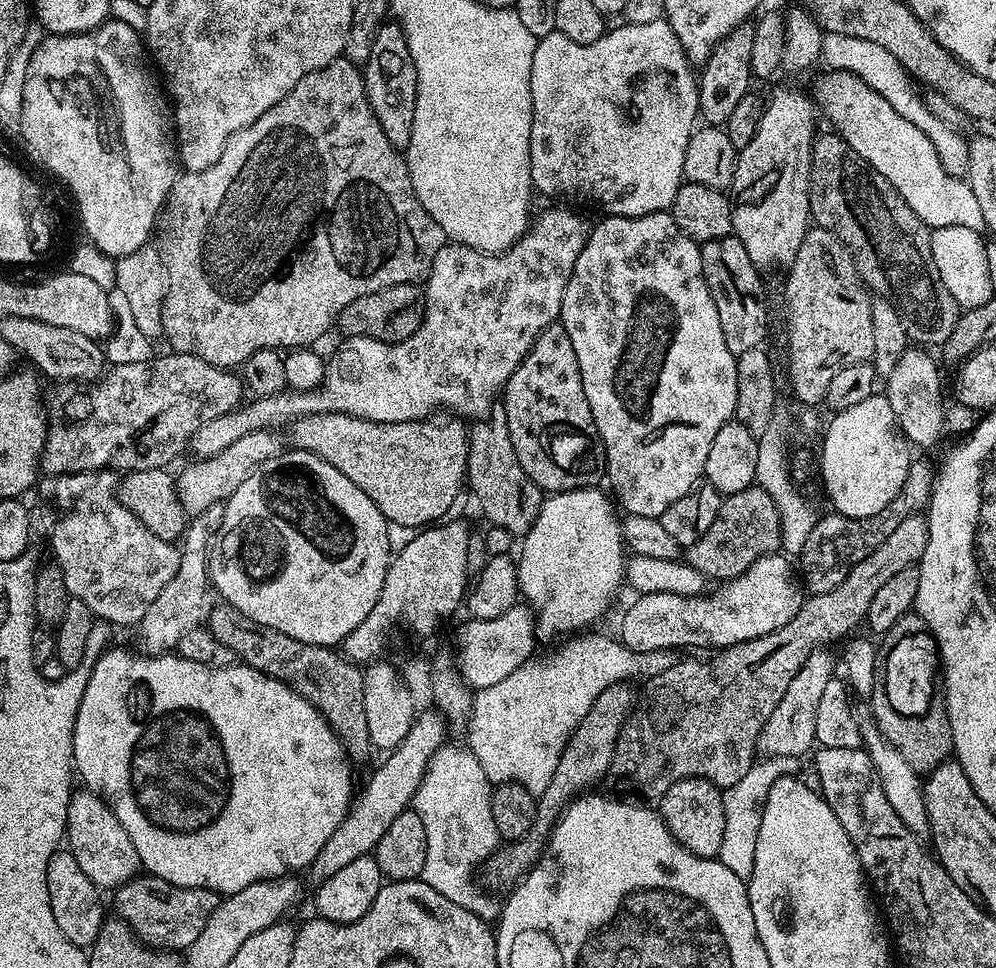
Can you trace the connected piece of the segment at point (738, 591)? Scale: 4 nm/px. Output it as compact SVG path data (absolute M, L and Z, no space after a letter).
M778 552L756 559L743 574L721 587L723 590L718 611L722 620L732 626L732 630L714 634L718 650L776 632L797 614L804 601L804 590L799 579L792 576L786 559L788 558L785 555Z

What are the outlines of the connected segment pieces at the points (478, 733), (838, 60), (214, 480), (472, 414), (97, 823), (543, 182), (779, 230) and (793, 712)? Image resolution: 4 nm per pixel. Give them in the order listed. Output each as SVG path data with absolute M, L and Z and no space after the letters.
M578 634L573 638L568 638L563 641L564 644L549 660L544 660L541 664L529 662L524 664L518 670L514 670L514 674L510 674L510 678L502 678L502 682L494 682L494 686L486 686L479 689L475 693L472 701L472 715L467 721L468 727L468 743L467 747L472 752L474 758L478 758L478 763L486 772L488 778L493 785L505 784L506 782L514 782L518 786L526 786L526 790L530 790L530 794L535 797L540 797L546 790L546 786L550 786L550 778L554 778L554 770L560 761L560 755L564 753L564 748L568 744L568 739L572 737L572 731L577 728L582 722L582 718L586 718L586 714L590 710L590 706L594 706L594 702L598 698L598 694L602 694L602 690L606 690L615 684L623 684L631 681L631 676L644 676L643 678L651 678L662 674L662 670L670 670L668 660L672 660L672 656L650 656L647 652L635 652L628 649L622 644L619 639L611 640L608 636L584 636L588 634Z
M834 32L825 33L821 39L821 55L828 68L835 71L852 72L860 76L876 93L882 94L887 102L906 122L911 122L922 130L934 146L935 153L942 162L943 169L951 177L965 179L969 172L969 141L958 136L951 125L940 120L928 108L925 99L916 94L916 87L910 83L909 77L897 59L885 47L868 39L859 39L857 36L840 35Z
M276 430L251 432L246 434L246 438L238 438L238 442L226 446L226 450L218 454L195 459L192 462L194 464L176 480L176 493L185 513L197 514L207 508L217 507L221 502L227 502L234 494L234 490L238 490L238 486L246 482L246 478L258 464L264 464L285 451L285 437L281 433L280 437L274 431Z
M548 208L504 252L489 254L465 244L444 243L423 285L424 317L418 330L397 344L365 336L341 339L340 349L327 357L324 382L316 390L316 408L387 424L423 420L441 410L472 422L487 416L510 374L518 370L542 330L559 321L562 294L566 294L574 262L582 254L589 231L590 224L578 213L568 208Z
M76 790L68 804L68 826L66 829L66 848L78 858L78 866L86 873L86 878L96 884L97 889L115 890L136 879L142 865L138 858L138 850L130 842L122 824L114 818L108 805L100 797L87 790Z
M661 18L645 24L621 23L621 28L609 31L598 42L575 44L560 32L551 32L539 37L534 50L534 62L530 66L530 98L532 99L532 129L530 130L530 174L532 186L544 196L576 196L584 200L600 200L603 210L609 216L645 216L651 212L671 209L684 180L684 159L686 146L690 142L700 116L700 90L698 76L693 65L688 63L678 42L678 34Z
M785 86L782 89L774 89L770 92L770 95L767 97L765 106L764 106L764 112L762 115L760 115L759 120L756 121L756 132L752 137L750 138L750 142L742 149L739 149L737 158L736 158L736 169L734 170L734 178L732 179L732 187L730 189L730 199L732 202L732 230L734 235L740 239L742 242L742 246L746 246L746 254L750 254L750 258L755 262L757 269L765 270L764 268L772 268L775 266L775 264L784 264L783 266L791 266L794 262L794 258L798 254L798 246L802 246L802 238L804 235L807 234L808 229L810 227L810 209L808 207L808 193L810 191L810 169L812 167L812 142L814 137L817 135L818 127L816 128L816 112L817 109L814 107L813 101L810 99L808 101L808 96L806 93L803 92L802 89L798 88L799 86Z
M828 650L812 652L798 670L798 674L794 674L794 682L790 682L786 694L782 694L782 702L774 706L774 714L770 714L770 718L764 723L763 730L760 731L758 748L765 757L793 758L792 756L800 756L803 752L813 751L817 743L815 719L818 717L818 702L821 701L826 684L833 676L832 656Z

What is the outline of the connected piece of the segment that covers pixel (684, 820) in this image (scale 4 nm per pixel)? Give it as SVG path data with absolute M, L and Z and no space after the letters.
M695 776L674 782L670 790L658 801L658 811L670 834L686 850L702 858L719 857L722 850L722 834L726 834L726 814L721 789L709 780Z

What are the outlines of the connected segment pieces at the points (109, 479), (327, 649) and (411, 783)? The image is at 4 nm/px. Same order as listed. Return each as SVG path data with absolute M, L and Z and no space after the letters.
M115 471L44 476L39 488L41 498L56 511L48 540L69 597L86 602L97 621L139 625L147 608L177 574L180 548L154 535L145 521L120 502Z
M223 602L215 605L207 618L206 627L214 634L214 638L218 638L218 642L230 646L230 650L234 650L234 654L242 658L243 663L288 685L302 698L310 701L327 720L334 720L338 724L346 722L346 718L336 718L336 714L344 714L346 708L360 708L364 673L335 647L307 644L270 626L255 624L234 605Z
M421 711L415 717L405 740L383 757L384 765L369 778L364 793L361 796L359 793L355 797L354 803L348 809L348 815L344 817L338 830L334 830L330 838L326 838L322 850L310 865L313 885L319 886L322 882L326 882L326 878L338 874L342 866L350 866L350 862L375 852L376 844L389 829L394 818L410 808L416 798L416 792L425 783L424 771L428 768L428 759L443 746L444 735L449 728L439 711L431 711L424 713Z

